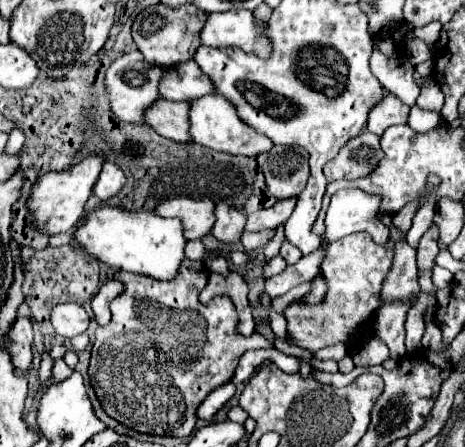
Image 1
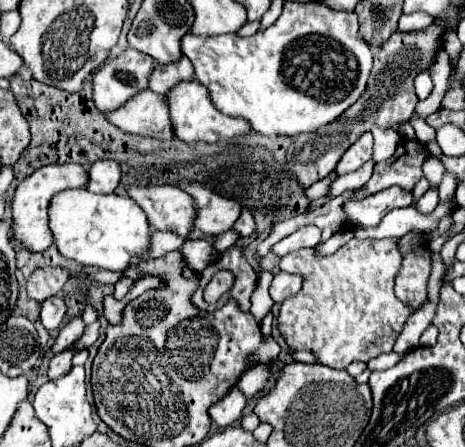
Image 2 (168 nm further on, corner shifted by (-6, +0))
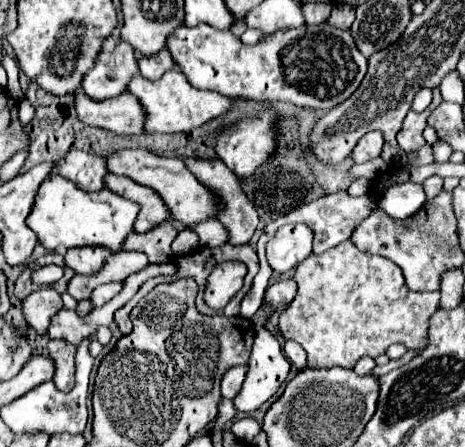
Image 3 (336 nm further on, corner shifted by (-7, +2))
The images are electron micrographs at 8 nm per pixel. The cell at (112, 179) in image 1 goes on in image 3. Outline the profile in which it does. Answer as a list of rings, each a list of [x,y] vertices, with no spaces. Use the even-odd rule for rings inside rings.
[[[69,151],[65,159],[55,165],[55,171],[85,191],[101,191],[107,165],[105,157],[83,151]]]

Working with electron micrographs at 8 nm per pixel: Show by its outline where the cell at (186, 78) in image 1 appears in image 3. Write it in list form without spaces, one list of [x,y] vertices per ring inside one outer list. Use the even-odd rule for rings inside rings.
[[[161,49],[159,53],[151,55],[151,57],[139,57],[139,73],[147,79],[159,79],[167,69],[175,67],[175,61],[171,61],[171,55],[167,53],[167,49]]]

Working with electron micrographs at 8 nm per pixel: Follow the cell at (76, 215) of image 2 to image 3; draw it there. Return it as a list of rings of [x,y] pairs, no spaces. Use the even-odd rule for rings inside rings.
[[[51,173],[39,185],[31,213],[27,217],[27,225],[31,225],[31,229],[35,231],[39,243],[53,253],[61,253],[61,249],[85,247],[85,245],[101,245],[101,247],[109,247],[111,251],[119,251],[125,237],[133,231],[137,213],[139,213],[139,205],[111,193],[109,189],[87,193],[79,189],[75,183],[67,181],[65,177]]]

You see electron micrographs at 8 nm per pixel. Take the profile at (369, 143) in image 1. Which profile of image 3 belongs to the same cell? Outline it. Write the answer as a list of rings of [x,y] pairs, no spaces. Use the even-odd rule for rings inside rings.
[[[371,131],[367,133],[359,143],[357,147],[353,149],[353,159],[355,163],[365,163],[373,157],[379,157],[381,155],[381,149],[383,149],[383,143],[385,143],[385,137],[381,131]]]

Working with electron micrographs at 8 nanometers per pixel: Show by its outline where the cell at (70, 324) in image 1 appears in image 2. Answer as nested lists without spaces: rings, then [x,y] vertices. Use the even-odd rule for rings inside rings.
[[[60,295],[56,297],[48,297],[42,301],[42,311],[40,311],[40,321],[42,325],[48,329],[48,331],[54,331],[54,329],[60,329],[62,327],[62,321],[66,319],[66,303]]]

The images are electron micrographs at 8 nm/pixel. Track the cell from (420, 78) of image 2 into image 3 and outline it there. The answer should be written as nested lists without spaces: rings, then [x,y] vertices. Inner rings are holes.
[[[427,88],[420,89],[413,99],[411,109],[418,113],[424,111],[430,105],[432,97],[432,90]]]

